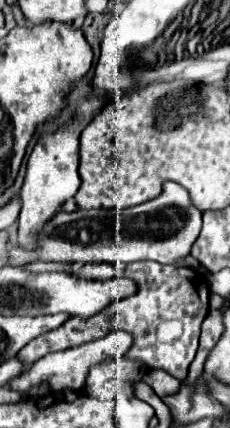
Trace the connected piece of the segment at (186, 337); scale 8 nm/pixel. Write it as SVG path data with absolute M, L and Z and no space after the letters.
M138 261L126 265L122 275L136 281L138 291L132 297L124 297L124 301L114 301L110 307L102 309L100 313L88 319L76 315L68 317L68 323L60 325L60 329L42 333L40 337L24 345L18 351L16 359L20 359L24 365L32 365L36 359L48 353L84 345L92 339L108 335L110 331L124 329L134 337L132 349L128 349L126 359L142 361L148 369L164 369L172 377L182 381L188 375L190 363L194 361L200 341L200 325L208 315L208 297L210 297L208 281L196 269L160 265L156 261Z

